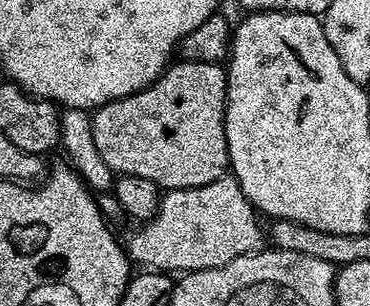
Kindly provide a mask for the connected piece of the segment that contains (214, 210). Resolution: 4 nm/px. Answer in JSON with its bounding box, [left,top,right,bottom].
[127,175,261,274]

